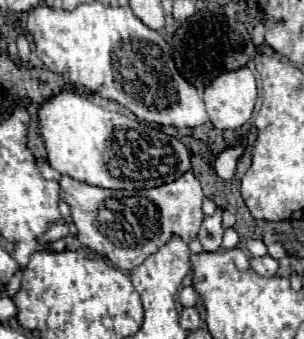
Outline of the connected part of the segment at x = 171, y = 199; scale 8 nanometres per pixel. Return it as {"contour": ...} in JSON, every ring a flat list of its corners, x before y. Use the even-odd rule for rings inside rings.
{"contour":[[192,172,150,190,106,190,78,182,66,174,60,176,58,184,66,204,70,206,80,242,92,252,106,256,114,266,126,272,142,264,144,258,158,250,158,246,162,246,172,234,182,236,186,242,194,240,204,220,204,192]]}

